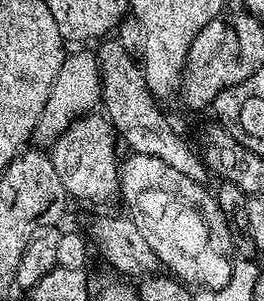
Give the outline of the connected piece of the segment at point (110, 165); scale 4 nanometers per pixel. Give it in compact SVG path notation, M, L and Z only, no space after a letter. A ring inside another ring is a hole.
M87 114L76 118L60 134L60 138L49 149L52 166L56 166L56 175L64 182L67 197L78 200L110 200L119 195L120 171L119 145L113 124L102 114ZM115 144L115 145L114 145Z

